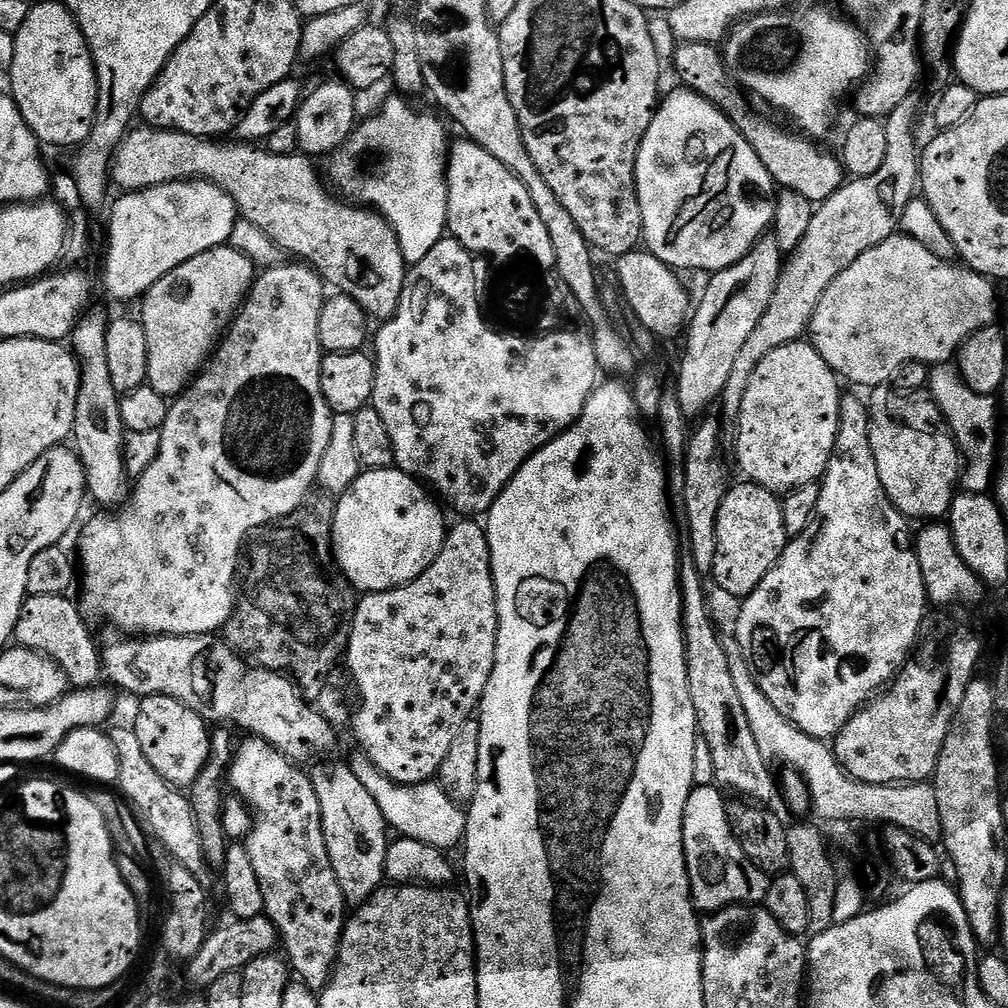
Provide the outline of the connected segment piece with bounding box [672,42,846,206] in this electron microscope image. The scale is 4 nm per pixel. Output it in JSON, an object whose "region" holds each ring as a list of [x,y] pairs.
{"region":[[[690,42],[681,43],[679,47],[672,56],[672,64],[676,67],[677,78],[684,83],[681,85],[687,91],[696,92],[709,100],[714,107],[732,119],[732,125],[739,130],[742,138],[746,138],[746,142],[750,142],[750,146],[754,146],[754,154],[758,154],[762,166],[766,166],[773,181],[783,191],[802,194],[802,198],[806,198],[814,206],[819,206],[846,182],[843,163],[837,157],[835,160],[830,153],[820,152],[820,146],[811,139],[792,130],[787,132],[782,125],[759,116],[748,105],[749,97],[726,71],[724,57],[717,45]]]}

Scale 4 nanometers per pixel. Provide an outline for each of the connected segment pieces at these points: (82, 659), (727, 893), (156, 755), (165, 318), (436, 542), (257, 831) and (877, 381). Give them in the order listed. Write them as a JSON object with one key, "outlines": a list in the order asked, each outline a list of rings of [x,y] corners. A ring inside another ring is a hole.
{"outlines":[[[[67,595],[60,596],[31,596],[24,601],[24,609],[18,618],[15,643],[21,648],[29,648],[49,656],[64,671],[68,683],[73,689],[86,689],[99,685],[102,680],[102,652],[98,647],[98,640],[92,637],[89,621],[80,610],[80,605],[75,599],[68,600]]],[[[711,783],[702,784],[693,787],[684,811],[684,857],[693,905],[704,914],[722,908],[759,905],[768,893],[769,877],[753,866],[736,841],[728,821],[725,793]]],[[[146,696],[139,704],[140,713],[136,716],[134,731],[142,746],[142,754],[146,754],[150,766],[154,766],[154,770],[158,770],[158,774],[162,774],[162,778],[166,778],[166,782],[170,782],[174,788],[191,789],[213,755],[212,740],[208,737],[209,721],[174,698]]],[[[225,246],[210,250],[206,254],[198,254],[190,258],[190,262],[182,262],[182,266],[154,282],[152,289],[142,297],[144,309],[138,313],[138,319],[146,330],[147,387],[166,398],[179,397],[207,365],[214,349],[227,333],[232,321],[236,319],[236,313],[244,307],[244,301],[252,291],[257,275],[258,268],[246,254],[231,246]]],[[[398,467],[361,471],[336,500],[332,523],[335,567],[364,594],[414,582],[431,566],[444,545],[446,523],[439,507],[421,481]]],[[[244,738],[240,744],[240,749],[232,756],[232,764],[227,765],[226,780],[237,797],[245,805],[252,807],[251,815],[254,817],[254,823],[251,825],[250,831],[247,833],[246,839],[243,841],[246,854],[250,854],[250,862],[254,865],[254,874],[258,874],[258,886],[262,886],[262,898],[264,899],[264,910],[272,925],[276,927],[279,939],[282,941],[282,948],[288,951],[286,955],[287,963],[290,965],[291,971],[294,973],[297,981],[303,984],[314,993],[321,993],[328,984],[328,979],[332,976],[332,970],[336,967],[336,957],[340,955],[340,937],[344,935],[344,926],[346,923],[346,915],[344,916],[344,907],[346,901],[342,886],[338,886],[338,878],[334,874],[334,866],[330,862],[330,854],[326,850],[326,838],[322,830],[322,814],[318,806],[318,794],[314,794],[314,786],[312,785],[312,777],[303,767],[297,766],[293,761],[288,760],[280,752],[274,750],[274,746],[270,746],[265,740],[259,738]]],[[[897,234],[866,250],[866,254],[830,282],[808,323],[810,342],[841,381],[861,384],[865,390],[879,388],[887,385],[907,363],[929,366],[949,363],[971,336],[993,327],[997,323],[995,287],[989,277],[952,260],[938,258],[922,242]]]]}

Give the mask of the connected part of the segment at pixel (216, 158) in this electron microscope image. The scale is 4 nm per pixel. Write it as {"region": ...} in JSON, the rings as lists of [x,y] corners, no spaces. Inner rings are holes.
{"region":[[[151,126],[133,127],[120,141],[112,157],[111,183],[115,187],[117,184],[121,188],[119,191],[125,194],[175,180],[208,180],[226,190],[226,194],[234,198],[237,213],[268,235],[281,253],[289,252],[292,255],[289,257],[315,268],[325,285],[332,287],[333,284],[337,293],[354,298],[354,302],[358,302],[358,306],[362,306],[364,313],[373,321],[390,320],[404,296],[404,280],[408,276],[408,268],[398,238],[384,217],[363,206],[345,202],[335,195],[328,196],[329,189],[325,181],[322,176],[320,181],[312,165],[315,163],[307,155],[279,156],[276,152],[263,152],[260,149],[263,147],[252,142],[220,143],[224,142],[213,142],[203,136],[191,136],[185,132],[166,132],[163,128]]]}

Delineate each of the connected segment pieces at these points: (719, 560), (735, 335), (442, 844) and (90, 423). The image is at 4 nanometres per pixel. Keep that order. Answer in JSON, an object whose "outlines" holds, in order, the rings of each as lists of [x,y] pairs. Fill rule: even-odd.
{"outlines":[[[[739,483],[729,487],[718,510],[716,542],[710,556],[715,587],[728,598],[743,598],[752,593],[790,543],[781,497],[761,484]]],[[[762,238],[752,247],[750,254],[746,254],[746,258],[709,279],[712,281],[705,286],[700,305],[697,308],[695,305],[691,313],[687,329],[688,345],[684,348],[680,373],[674,384],[686,417],[703,417],[707,413],[704,411],[723,397],[738,350],[746,346],[746,338],[754,334],[754,326],[758,326],[762,314],[766,314],[766,306],[770,306],[770,298],[774,298],[781,267],[782,253],[778,242],[775,238]]],[[[353,751],[350,767],[353,774],[370,790],[374,802],[378,802],[378,810],[382,810],[382,818],[388,823],[389,829],[397,837],[414,839],[426,846],[449,850],[461,843],[468,825],[465,809],[451,800],[436,782],[426,784],[395,784],[390,778],[379,772],[363,752]]],[[[89,311],[80,317],[80,323],[70,337],[70,348],[80,362],[80,393],[76,403],[74,451],[84,467],[88,483],[87,495],[100,504],[120,506],[130,492],[130,477],[124,468],[124,437],[126,429],[120,417],[120,396],[110,382],[110,366],[106,362],[106,334],[109,317]]]]}

